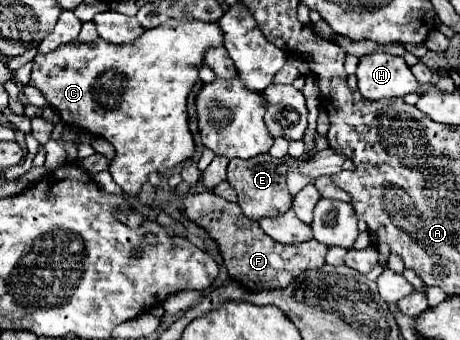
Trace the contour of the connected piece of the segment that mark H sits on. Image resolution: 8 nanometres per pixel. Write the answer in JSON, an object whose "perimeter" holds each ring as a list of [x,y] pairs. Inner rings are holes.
{"perimeter":[[[370,53],[360,57],[356,79],[358,91],[370,101],[404,97],[420,87],[404,57],[390,53]]]}

